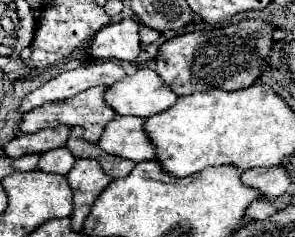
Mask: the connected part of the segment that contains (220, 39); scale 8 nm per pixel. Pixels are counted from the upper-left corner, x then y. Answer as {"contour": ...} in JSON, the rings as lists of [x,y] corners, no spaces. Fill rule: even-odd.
{"contour":[[[244,19],[210,31],[192,31],[176,35],[160,45],[156,55],[156,73],[176,95],[192,95],[210,89],[236,91],[254,85],[268,65],[274,45],[274,25],[266,19]]]}

